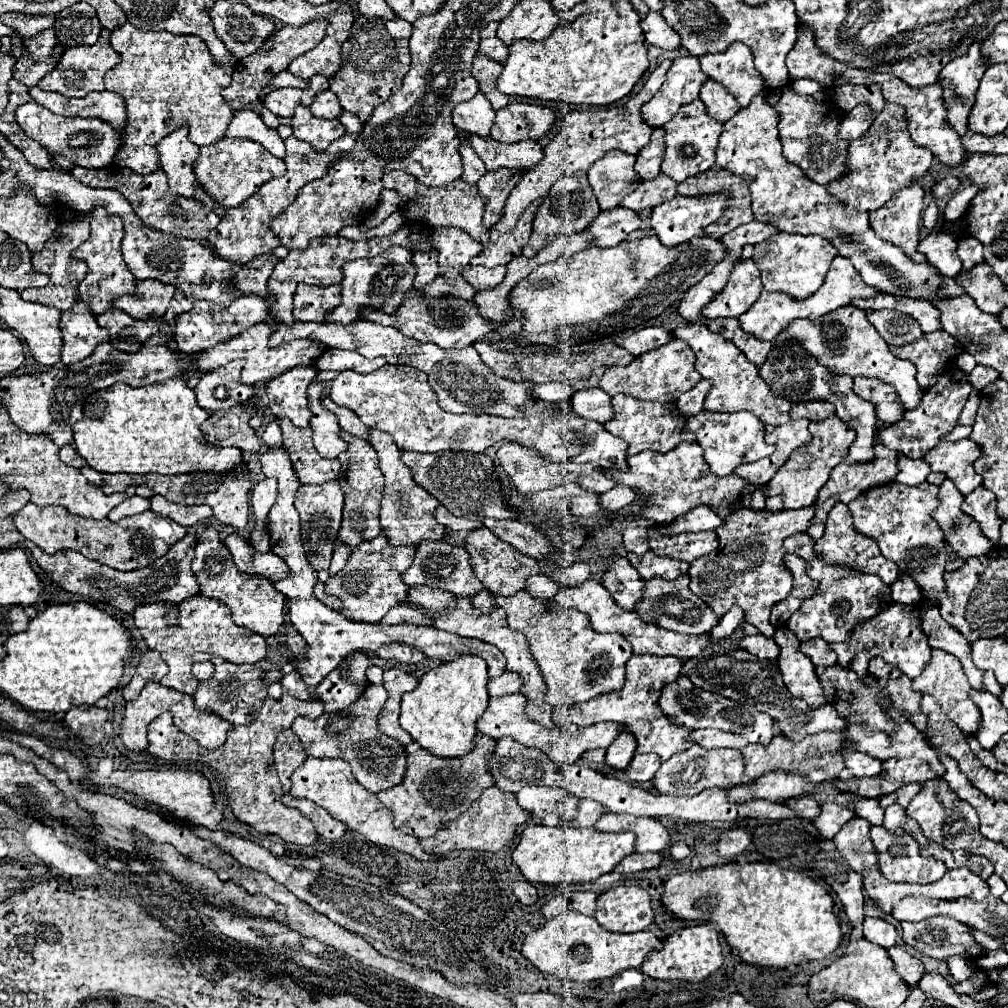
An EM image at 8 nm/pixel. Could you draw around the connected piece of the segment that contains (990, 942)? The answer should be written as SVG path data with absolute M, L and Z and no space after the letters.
M975 930L975 942L985 950L1001 950L1003 948L1001 940L997 940L995 936L989 936L987 932L979 932L979 930Z

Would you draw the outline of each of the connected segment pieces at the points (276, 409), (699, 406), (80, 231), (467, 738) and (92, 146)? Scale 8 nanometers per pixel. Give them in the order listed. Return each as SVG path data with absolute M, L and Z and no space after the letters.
M299 364L269 382L269 408L275 418L289 418L299 428L309 426L311 412L307 386L315 378L315 374L315 364Z
M701 380L693 390L685 392L679 400L677 400L677 408L681 410L681 414L685 416L693 416L693 414L699 414L703 410L703 400L705 400L705 394L707 394L707 380Z
M77 222L77 224L59 224L59 228L53 232L53 236L47 240L45 248L37 254L33 254L33 268L37 272L43 272L51 278L49 286L45 288L27 288L21 292L21 298L27 302L37 302L43 306L53 306L61 312L69 310L75 302L77 302L77 288L79 282L83 280L85 272L87 272L87 264L83 260L73 260L71 252L77 250L85 240L89 238L89 222Z
M461 656L429 670L417 688L403 696L401 726L419 746L439 758L459 758L473 750L475 722L487 708L487 664L479 656Z
M27 102L17 108L17 124L27 132L29 138L41 142L51 156L59 154L67 160L77 162L83 168L105 168L113 162L115 152L121 146L121 132L115 130L111 124L99 120L99 118L67 118L57 116L53 112L47 112L37 102Z

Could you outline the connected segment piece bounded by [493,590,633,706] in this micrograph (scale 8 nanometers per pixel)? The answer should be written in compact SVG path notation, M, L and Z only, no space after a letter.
M525 590L509 598L505 596L493 596L493 598L497 606L501 606L507 612L509 628L525 634L529 650L547 686L545 692L547 704L569 706L623 688L625 664L633 654L631 644L627 644L623 636L593 632L583 612L557 608L553 600L537 600Z

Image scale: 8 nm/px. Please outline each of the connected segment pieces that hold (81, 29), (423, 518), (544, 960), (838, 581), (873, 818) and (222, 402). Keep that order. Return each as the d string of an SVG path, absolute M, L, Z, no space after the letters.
M77 2L57 14L53 30L57 34L57 40L65 48L69 48L79 44L95 44L101 32L101 24L91 4Z
M371 428L369 430L369 442L377 452L379 468L385 476L379 520L381 520L381 528L383 528L383 534L387 536L387 540L393 546L403 546L403 544L417 546L421 540L443 540L445 528L441 524L437 524L437 520L433 516L439 502L427 490L423 490L419 484L415 484L411 470L401 462L401 450L393 442L393 436L387 432L379 432L379 430Z
M565 912L557 918L547 920L541 928L533 930L523 942L523 956L535 964L539 972L557 976L561 980L575 982L591 982L601 978L613 978L629 968L639 968L643 960L647 960L651 950L659 950L661 940L649 932L633 932L633 934L615 934L601 930L595 918Z
M795 534L785 540L787 552L793 552L793 554L801 556L803 560L807 560L811 564L807 574L819 582L817 592L809 600L805 600L801 604L801 608L789 618L787 628L791 632L795 632L795 636L803 642L817 638L817 636L821 636L829 644L831 642L845 642L845 640L849 640L849 636L857 624L863 624L865 620L873 618L883 608L889 608L893 604L891 588L887 584L883 584L879 580L879 576L861 574L861 572L847 568L847 566L823 564L823 560L815 554L813 546L815 546L815 540L807 534Z
M849 794L851 802L853 802L853 808L855 808L855 814L869 820L871 824L875 826L881 826L883 824L883 808L879 806L879 800L877 798L865 798L865 796L853 796Z
M233 360L231 364L225 364L223 368L217 368L215 372L205 374L197 386L197 404L209 412L223 410L237 406L253 396L253 386L241 384L241 368L243 360Z

